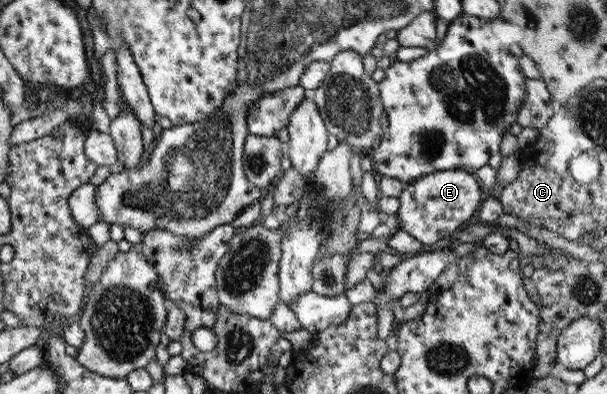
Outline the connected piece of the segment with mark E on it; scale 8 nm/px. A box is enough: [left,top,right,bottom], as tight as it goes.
[396,170,482,249]

